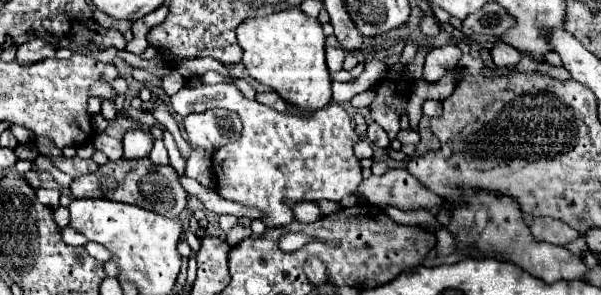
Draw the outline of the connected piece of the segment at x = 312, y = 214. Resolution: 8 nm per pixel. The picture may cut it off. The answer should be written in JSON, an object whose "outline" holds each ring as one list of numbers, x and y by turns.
{"outline":[[301,201,301,203,295,203,291,207,293,211,293,217,295,221,301,221,301,223,313,223,315,219,321,217,321,209,317,203,311,203,311,201]]}

